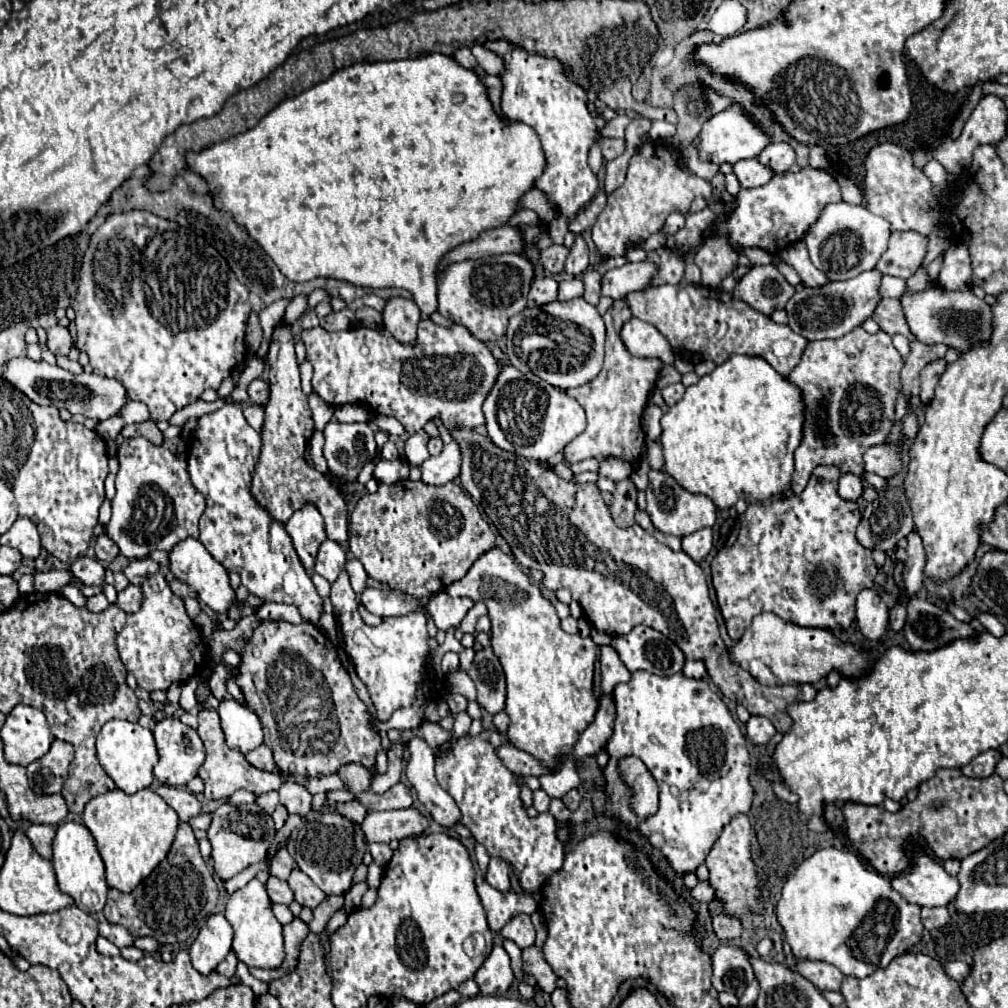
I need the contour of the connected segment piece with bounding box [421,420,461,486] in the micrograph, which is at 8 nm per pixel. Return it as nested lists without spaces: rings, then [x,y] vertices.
[[[435,420],[443,438],[443,452],[439,456],[429,456],[427,462],[423,462],[423,476],[421,480],[425,484],[433,484],[433,486],[443,486],[451,480],[455,480],[461,472],[461,450],[459,444],[455,442],[455,438],[443,428],[443,424],[439,420]]]

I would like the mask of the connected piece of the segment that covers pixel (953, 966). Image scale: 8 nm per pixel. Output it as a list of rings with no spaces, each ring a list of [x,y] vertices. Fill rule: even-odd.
[[[957,960],[957,962],[947,962],[947,964],[945,964],[945,972],[947,972],[953,980],[957,980],[957,982],[961,980],[961,982],[963,982],[963,980],[967,978],[967,974],[971,974],[971,966],[965,964],[965,962],[959,962],[959,960]]]

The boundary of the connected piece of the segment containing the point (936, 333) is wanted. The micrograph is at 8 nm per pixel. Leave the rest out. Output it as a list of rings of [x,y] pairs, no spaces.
[[[933,288],[919,294],[903,294],[901,302],[911,332],[925,344],[941,342],[965,352],[979,340],[987,340],[991,336],[991,306],[979,300],[971,290],[949,292],[943,288]]]

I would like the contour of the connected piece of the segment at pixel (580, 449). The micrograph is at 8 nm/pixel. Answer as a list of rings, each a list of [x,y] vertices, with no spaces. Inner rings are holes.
[[[615,300],[613,306],[605,312],[605,328],[607,328],[607,342],[605,342],[605,364],[597,378],[591,382],[567,390],[569,396],[573,396],[587,414],[587,428],[573,438],[563,454],[567,462],[581,462],[591,456],[599,458],[623,458],[627,462],[633,462],[641,458],[645,450],[645,432],[641,428],[641,414],[649,400],[649,390],[655,388],[657,374],[663,368],[663,362],[657,358],[635,358],[629,354],[629,350],[623,346],[623,340],[619,336],[621,326],[631,318],[631,310],[623,300]]]

